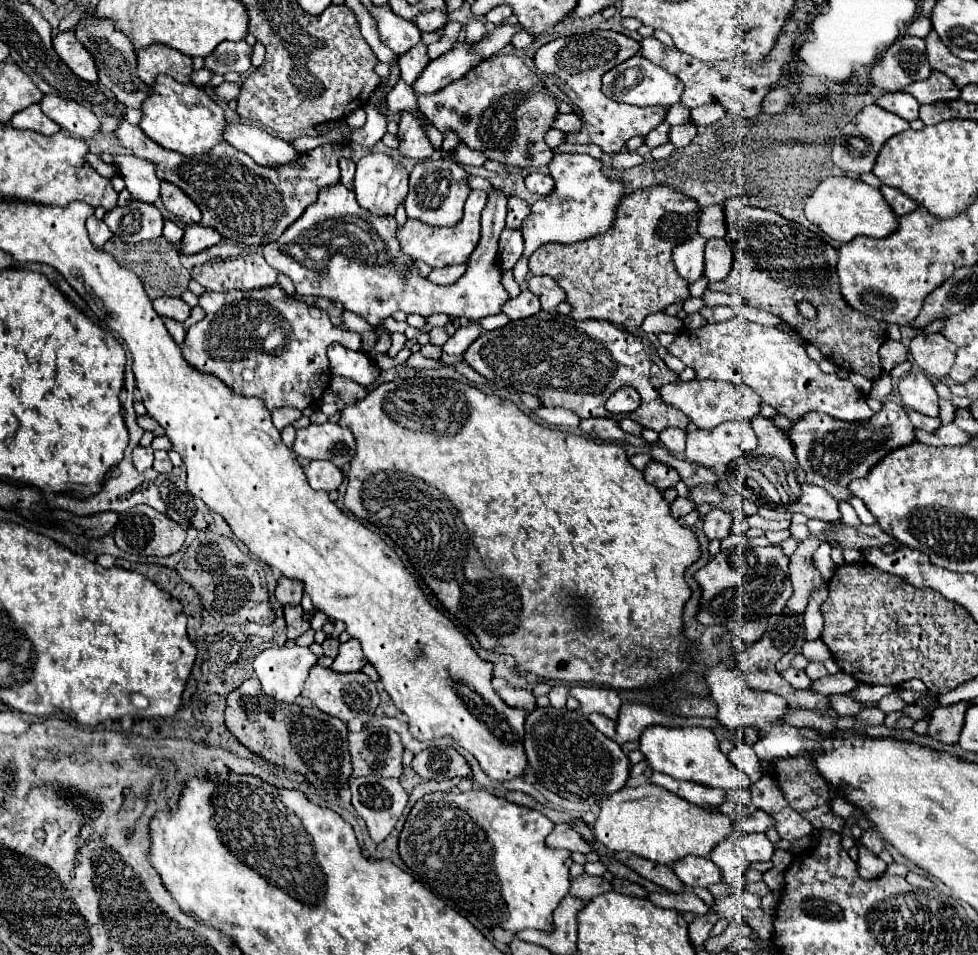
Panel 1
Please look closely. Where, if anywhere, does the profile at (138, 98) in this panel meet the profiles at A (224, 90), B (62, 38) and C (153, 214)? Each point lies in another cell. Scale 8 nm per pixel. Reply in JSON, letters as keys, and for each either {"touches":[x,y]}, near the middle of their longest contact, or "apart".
{"A":"apart","B":{"touches":[88,52]},"C":"apart"}

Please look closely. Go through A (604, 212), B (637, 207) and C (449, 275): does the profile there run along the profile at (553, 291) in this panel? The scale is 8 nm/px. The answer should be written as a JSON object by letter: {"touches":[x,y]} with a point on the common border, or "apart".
{"A":"apart","B":{"touches":[556,283]},"C":"apart"}

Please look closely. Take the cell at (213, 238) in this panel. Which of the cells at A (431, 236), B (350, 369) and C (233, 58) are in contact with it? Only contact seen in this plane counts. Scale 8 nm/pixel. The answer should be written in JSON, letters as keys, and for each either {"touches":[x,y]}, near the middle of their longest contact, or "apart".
{"A":"apart","B":"apart","C":"apart"}

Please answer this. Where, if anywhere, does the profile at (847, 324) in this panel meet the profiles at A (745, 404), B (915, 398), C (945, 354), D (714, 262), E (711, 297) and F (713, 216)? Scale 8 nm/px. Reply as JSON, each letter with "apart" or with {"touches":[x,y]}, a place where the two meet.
{"A":"apart","B":"apart","C":"apart","D":{"touches":[733,257]},"E":{"touches":[738,294]},"F":{"touches":[725,221]}}

